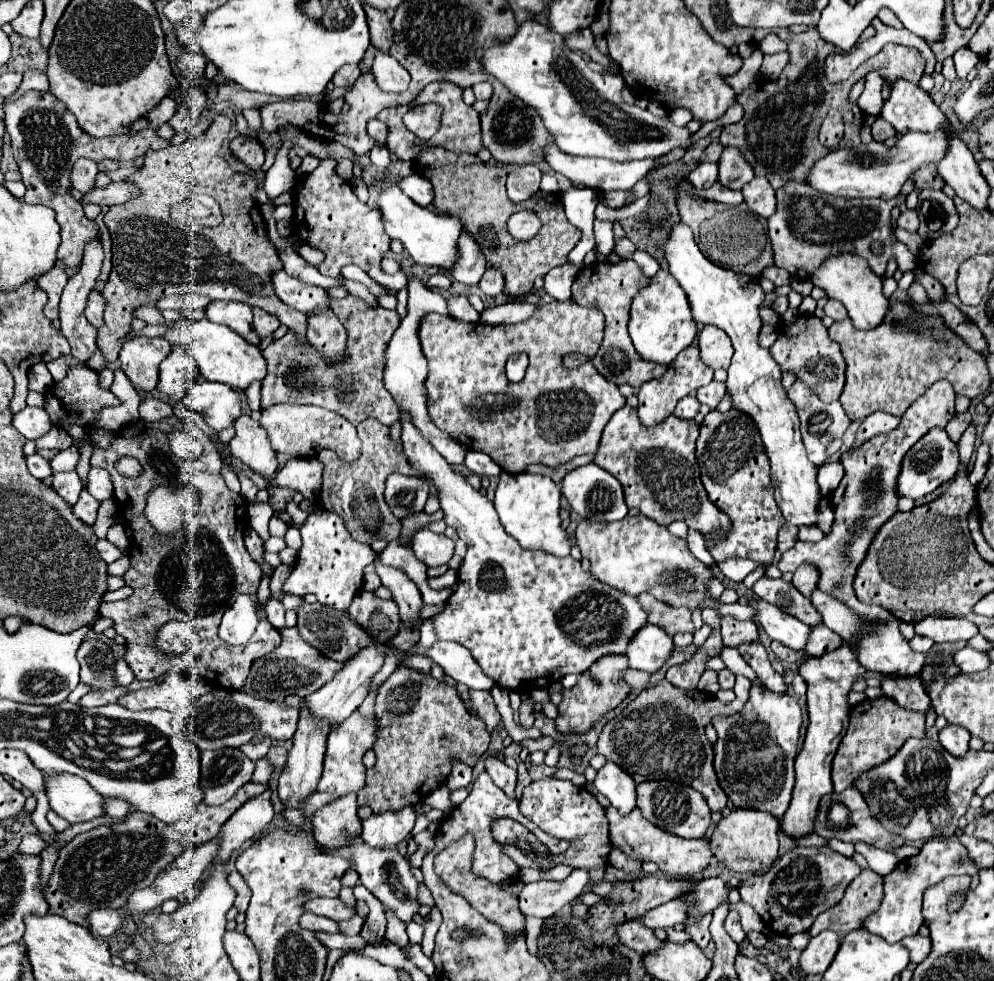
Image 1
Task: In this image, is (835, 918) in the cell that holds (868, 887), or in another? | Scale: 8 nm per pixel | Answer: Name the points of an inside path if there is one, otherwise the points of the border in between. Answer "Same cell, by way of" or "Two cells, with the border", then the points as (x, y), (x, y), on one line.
Same cell, by way of (854, 895)

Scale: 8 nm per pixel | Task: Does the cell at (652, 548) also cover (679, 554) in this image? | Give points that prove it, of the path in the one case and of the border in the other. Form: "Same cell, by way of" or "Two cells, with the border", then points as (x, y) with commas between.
Same cell, by way of (666, 554)

